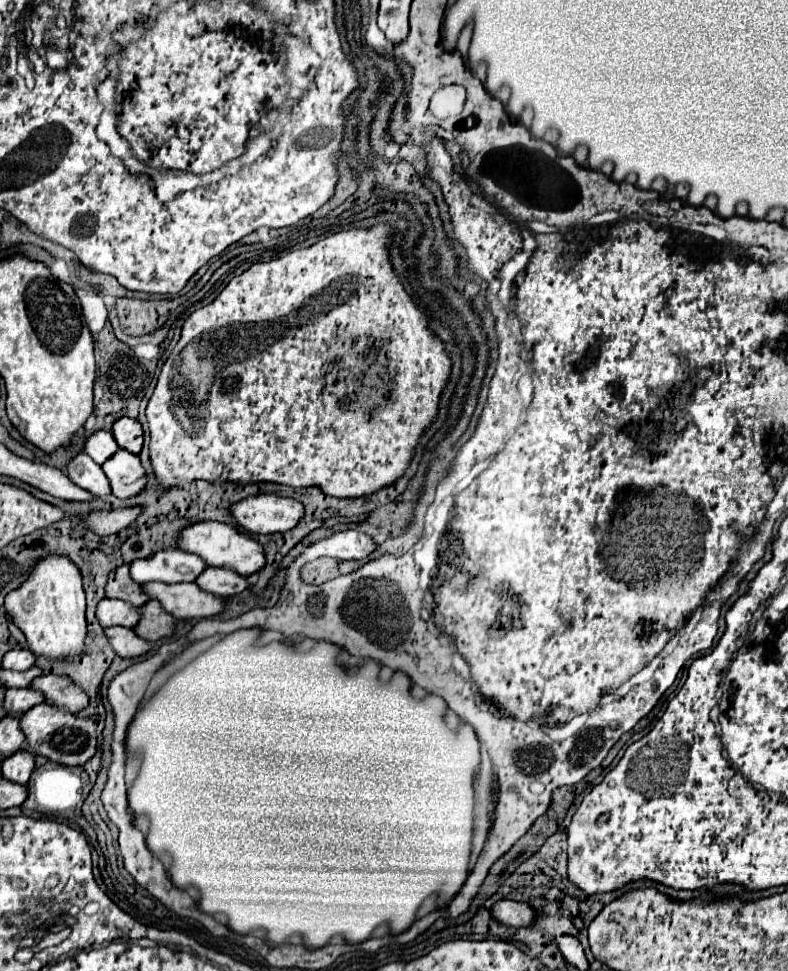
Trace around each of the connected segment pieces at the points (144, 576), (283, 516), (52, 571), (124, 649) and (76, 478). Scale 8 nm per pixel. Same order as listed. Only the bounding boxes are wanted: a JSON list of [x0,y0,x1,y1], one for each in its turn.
[[130,549,206,585],[232,493,304,533],[6,557,86,659],[106,627,152,657],[66,453,112,497]]

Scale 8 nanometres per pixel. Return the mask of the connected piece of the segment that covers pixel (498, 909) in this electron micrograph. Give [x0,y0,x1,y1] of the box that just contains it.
[492,899,534,927]

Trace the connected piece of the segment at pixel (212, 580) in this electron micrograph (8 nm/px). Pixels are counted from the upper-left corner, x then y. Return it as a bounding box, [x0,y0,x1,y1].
[196,567,250,597]

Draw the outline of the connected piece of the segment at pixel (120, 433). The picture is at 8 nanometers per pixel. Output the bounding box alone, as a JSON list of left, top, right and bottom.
[114,417,142,455]

